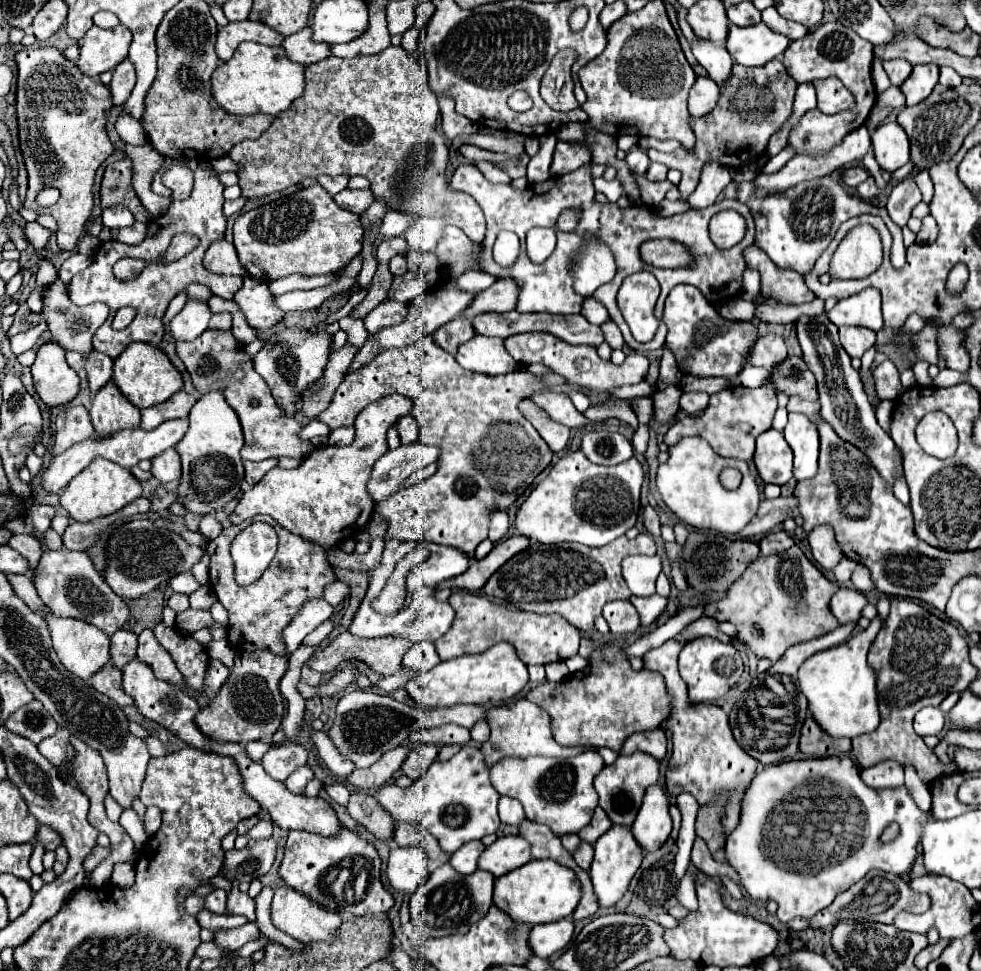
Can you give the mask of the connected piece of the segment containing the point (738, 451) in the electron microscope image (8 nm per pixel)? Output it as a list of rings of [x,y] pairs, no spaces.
[[[730,387],[722,389],[720,393],[710,395],[708,407],[698,415],[686,415],[674,421],[664,435],[664,443],[668,447],[676,445],[682,437],[702,437],[710,443],[710,447],[720,457],[732,457],[750,461],[754,455],[754,441],[760,433],[770,429],[776,411],[776,393],[770,387],[746,389],[746,387]]]

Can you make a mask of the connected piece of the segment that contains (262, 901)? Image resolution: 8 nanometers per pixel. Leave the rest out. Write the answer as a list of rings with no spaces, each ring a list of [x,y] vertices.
[[[264,887],[262,893],[256,897],[256,923],[258,923],[258,929],[262,935],[266,935],[268,939],[272,941],[278,941],[278,943],[294,949],[294,951],[302,951],[304,944],[293,939],[289,935],[284,935],[282,931],[278,931],[272,921],[270,921],[270,903],[272,903],[272,895],[274,891],[270,887]]]

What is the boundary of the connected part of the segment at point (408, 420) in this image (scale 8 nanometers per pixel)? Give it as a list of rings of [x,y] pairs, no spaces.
[[[406,415],[400,419],[400,441],[402,445],[410,445],[418,439],[418,429],[416,429],[416,421],[412,415]]]

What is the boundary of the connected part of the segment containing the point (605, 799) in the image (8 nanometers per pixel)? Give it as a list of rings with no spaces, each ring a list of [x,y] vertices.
[[[636,751],[634,755],[620,755],[612,765],[606,765],[596,777],[594,777],[594,789],[600,797],[600,807],[606,811],[612,823],[630,827],[636,819],[636,813],[640,809],[642,797],[650,785],[658,781],[658,761],[650,755],[644,755]]]

